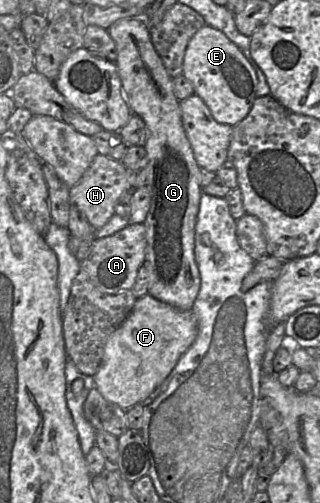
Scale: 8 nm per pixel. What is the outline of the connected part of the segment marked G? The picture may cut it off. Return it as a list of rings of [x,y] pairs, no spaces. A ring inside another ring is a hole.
[[[142,17],[124,18],[113,23],[107,31],[116,46],[114,63],[125,99],[132,113],[143,119],[148,130],[144,147],[151,206],[144,222],[147,243],[143,263],[149,274],[148,293],[177,309],[189,311],[201,284],[194,253],[195,225],[202,195],[200,167],[182,124],[172,78],[152,44],[148,24]]]

